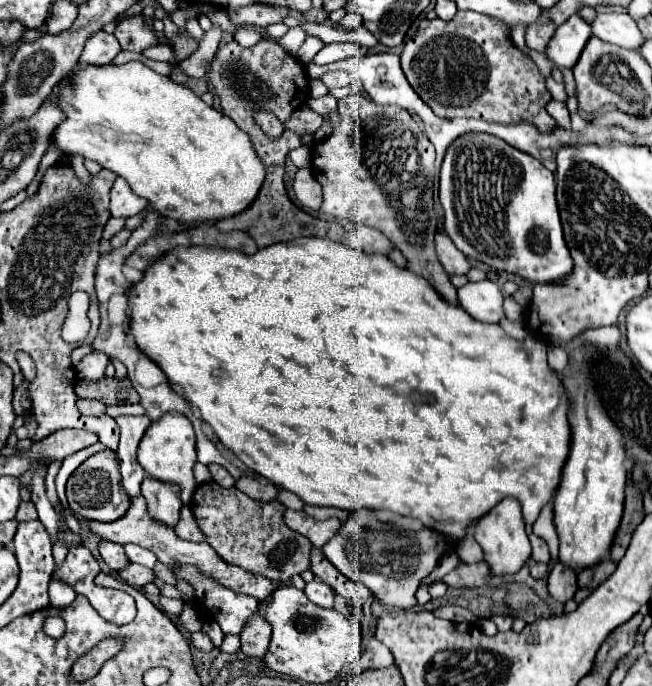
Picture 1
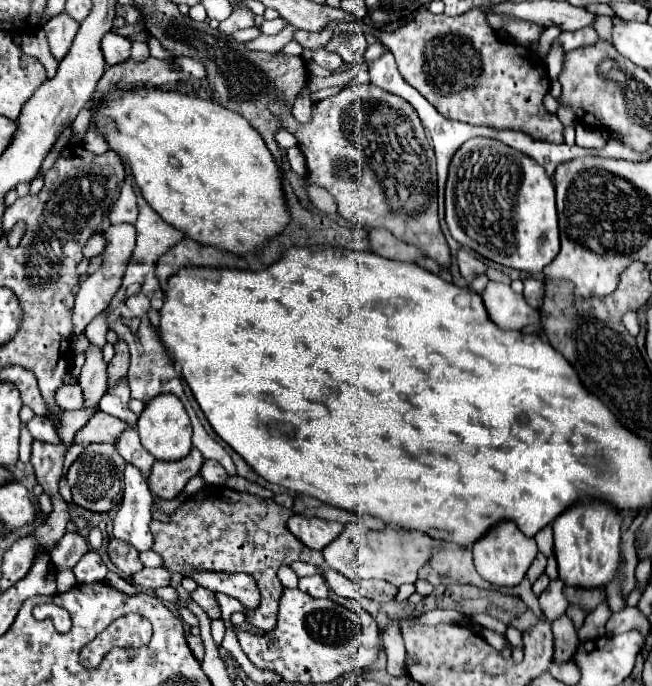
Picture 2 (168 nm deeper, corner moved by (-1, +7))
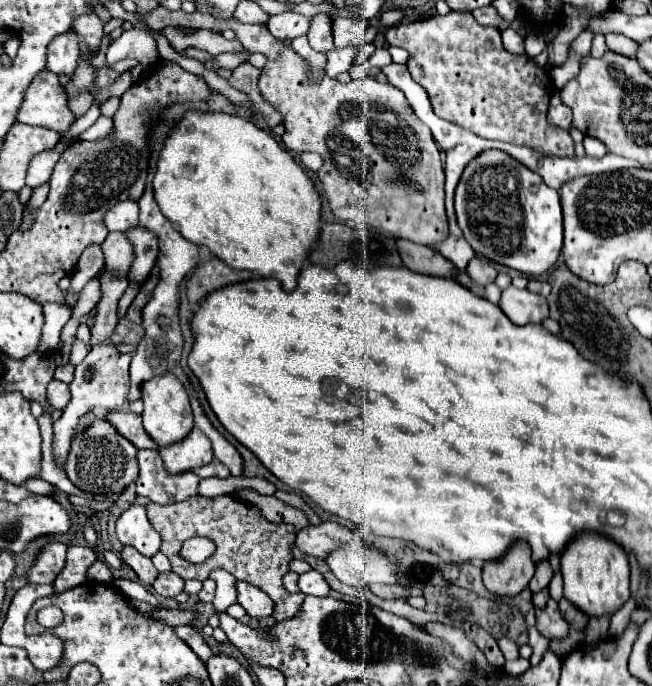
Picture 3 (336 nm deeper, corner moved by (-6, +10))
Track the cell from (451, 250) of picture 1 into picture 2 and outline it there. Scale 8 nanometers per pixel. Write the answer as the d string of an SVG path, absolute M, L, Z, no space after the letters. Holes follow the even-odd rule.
M461 249L457 253L457 263L459 263L459 269L461 269L461 275L471 283L477 275L485 275L487 271L487 265L477 259L473 253L467 253L465 249Z

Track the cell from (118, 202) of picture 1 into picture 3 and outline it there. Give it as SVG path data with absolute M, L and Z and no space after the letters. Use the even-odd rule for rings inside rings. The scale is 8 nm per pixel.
M124 200L118 202L116 206L112 206L106 216L104 216L104 224L108 226L108 230L130 230L138 226L138 204L136 200Z

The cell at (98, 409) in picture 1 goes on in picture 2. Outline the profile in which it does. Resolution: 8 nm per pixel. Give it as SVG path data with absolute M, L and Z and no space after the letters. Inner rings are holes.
M63 385L59 391L55 391L55 401L61 409L81 409L83 391L79 385Z

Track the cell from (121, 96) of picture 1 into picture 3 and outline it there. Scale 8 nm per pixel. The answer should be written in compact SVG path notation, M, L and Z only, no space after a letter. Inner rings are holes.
M188 110L184 114L184 118L180 122L176 122L176 126L166 134L166 140L164 140L160 156L158 156L158 166L156 166L156 174L154 174L152 186L154 186L156 204L160 206L164 216L172 224L178 226L180 234L186 240L190 240L194 244L208 246L214 256L218 256L220 260L224 260L228 266L232 266L236 270L252 270L252 272L260 272L260 276L274 276L276 280L280 280L284 284L284 290L294 290L300 266L302 266L304 258L308 256L312 244L318 240L318 234L320 234L320 196L318 196L312 180L302 170L302 166L296 164L294 158L288 152L284 152L278 146L278 142L266 130L260 130L250 120L244 120L244 118L238 118L238 116L230 116L230 114L224 114L224 112Z

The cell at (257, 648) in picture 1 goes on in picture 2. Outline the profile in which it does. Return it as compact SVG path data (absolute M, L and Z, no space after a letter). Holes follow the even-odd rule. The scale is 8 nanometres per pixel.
M207 485L171 513L169 521L151 521L151 533L155 537L153 549L163 557L167 571L175 571L183 577L189 577L193 571L251 575L259 585L261 605L257 611L247 611L247 621L267 633L277 623L279 599L283 595L277 569L299 559L311 565L325 563L319 551L305 547L295 535L291 535L287 529L291 515L291 509L285 509L271 499Z

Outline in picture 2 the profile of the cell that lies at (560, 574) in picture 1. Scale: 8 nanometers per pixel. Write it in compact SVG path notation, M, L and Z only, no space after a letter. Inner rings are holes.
M561 579L551 581L551 585L539 597L539 607L541 607L541 611L543 611L543 615L545 615L547 621L559 619L565 613L567 605L569 603L567 603L567 599L563 595L563 583L561 583Z

